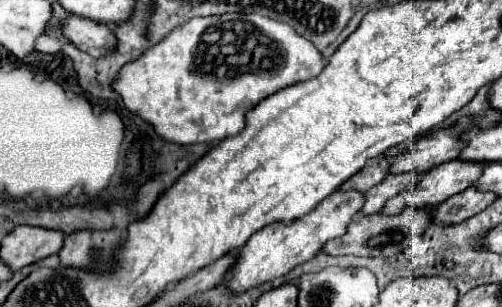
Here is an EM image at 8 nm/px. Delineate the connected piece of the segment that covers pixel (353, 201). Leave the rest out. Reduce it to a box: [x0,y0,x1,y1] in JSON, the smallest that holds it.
[226,189,364,291]

